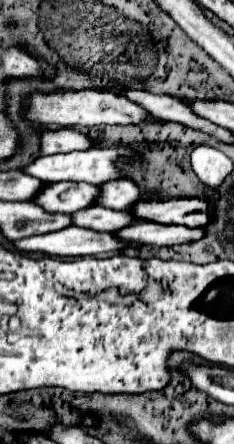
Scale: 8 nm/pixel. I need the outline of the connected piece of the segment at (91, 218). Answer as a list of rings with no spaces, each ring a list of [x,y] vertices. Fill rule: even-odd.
[[[87,207],[85,211],[77,211],[77,215],[73,215],[73,223],[77,227],[107,231],[107,233],[113,233],[125,225],[131,225],[133,221],[135,217],[131,215],[131,211],[113,211],[105,207]]]

